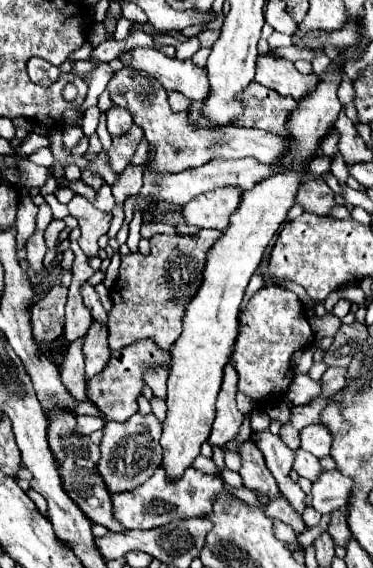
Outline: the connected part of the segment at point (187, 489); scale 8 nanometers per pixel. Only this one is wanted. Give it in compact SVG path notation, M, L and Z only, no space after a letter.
M193 467L185 471L185 475L169 483L165 479L165 471L157 469L153 477L149 477L141 487L133 491L123 491L123 493L111 493L113 501L113 513L115 519L125 527L125 529L155 529L159 525L165 525L175 519L189 519L189 517L203 517L213 511L213 501L219 493L223 493L223 481L215 475L205 475Z

